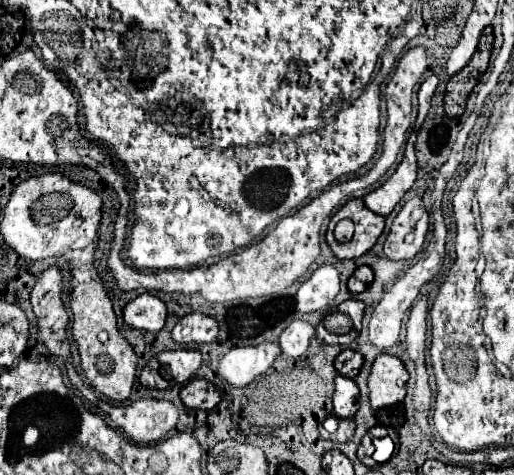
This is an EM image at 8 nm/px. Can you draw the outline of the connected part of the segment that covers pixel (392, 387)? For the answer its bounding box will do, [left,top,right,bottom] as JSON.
[367,355,409,409]

